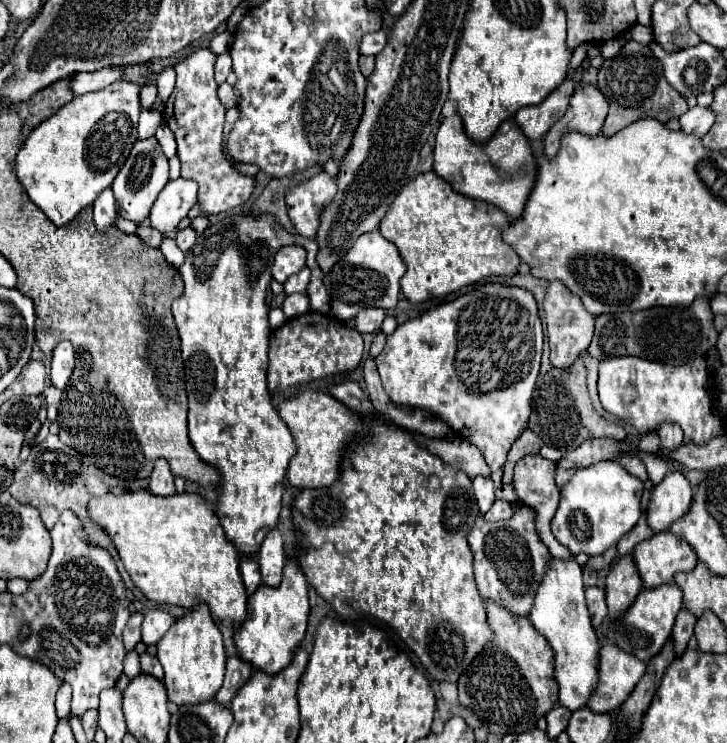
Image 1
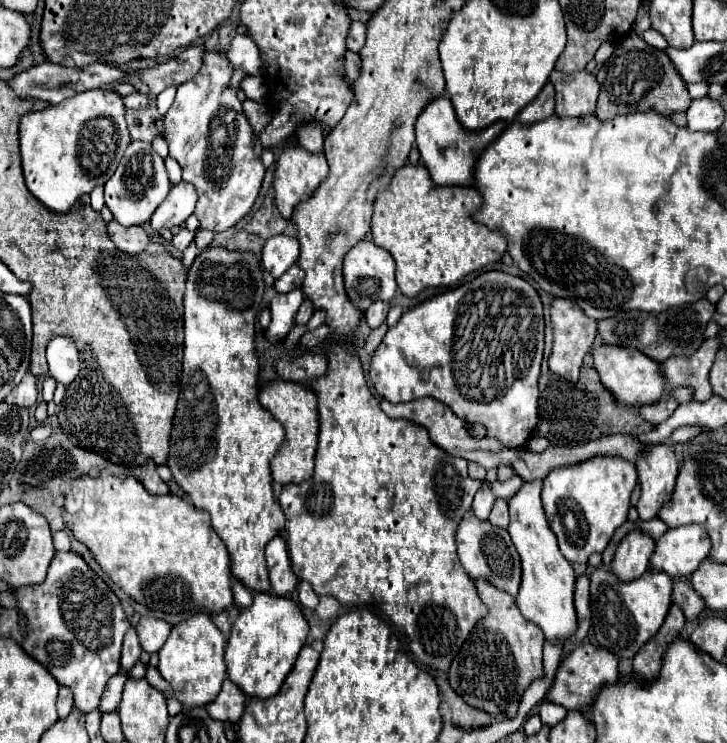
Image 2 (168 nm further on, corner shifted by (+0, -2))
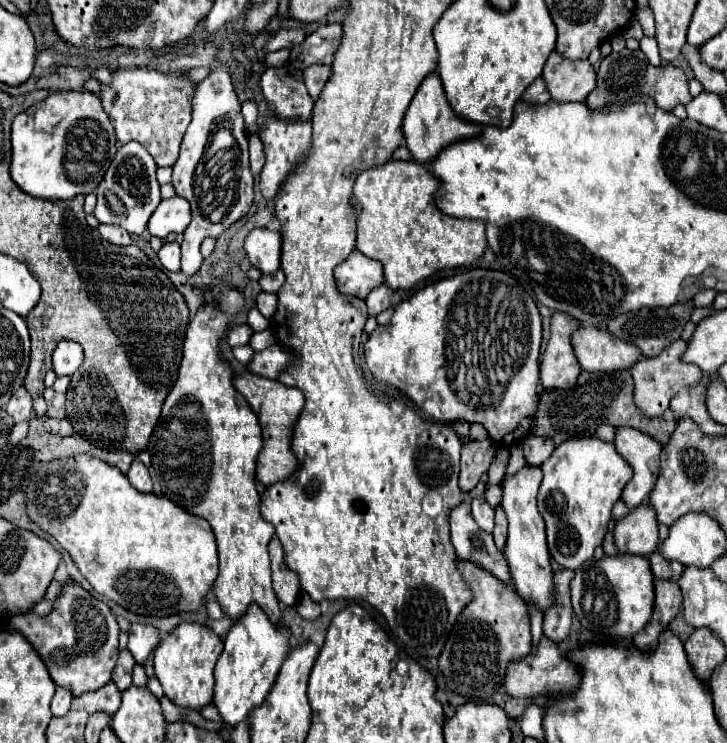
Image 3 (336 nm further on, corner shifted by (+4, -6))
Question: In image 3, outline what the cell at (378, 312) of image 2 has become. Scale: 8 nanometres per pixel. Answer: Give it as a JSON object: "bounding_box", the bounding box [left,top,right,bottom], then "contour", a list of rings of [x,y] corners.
{"bounding_box":[365,284,393,316],"contour":[[[381,284],[377,286],[375,290],[371,290],[367,296],[365,296],[365,304],[367,304],[367,310],[371,316],[377,316],[379,312],[387,310],[391,306],[391,296],[393,296],[393,290],[387,286],[387,284]]]}

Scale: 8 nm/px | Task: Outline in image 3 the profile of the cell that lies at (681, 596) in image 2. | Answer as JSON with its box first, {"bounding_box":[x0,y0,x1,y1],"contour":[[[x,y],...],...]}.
{"bounding_box":[649,548,683,580],"contour":[[[659,548],[649,556],[649,564],[651,570],[655,574],[655,578],[663,578],[663,580],[679,580],[681,572],[683,572],[683,564],[681,562],[673,562],[673,560],[665,560],[659,552]]]}

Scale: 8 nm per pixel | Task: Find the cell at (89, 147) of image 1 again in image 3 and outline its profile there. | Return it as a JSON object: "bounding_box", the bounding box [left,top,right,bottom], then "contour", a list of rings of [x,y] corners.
{"bounding_box":[11,92,117,200],"contour":[[[53,92],[29,110],[17,114],[11,126],[11,166],[13,182],[27,194],[45,200],[69,200],[77,194],[91,194],[99,186],[111,158],[117,152],[117,140],[111,118],[93,92]]]}

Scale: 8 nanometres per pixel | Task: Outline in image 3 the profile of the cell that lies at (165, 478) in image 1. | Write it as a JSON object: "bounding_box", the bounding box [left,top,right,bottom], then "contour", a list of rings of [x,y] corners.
{"bounding_box":[127,458,153,492],"contour":[[[137,458],[133,460],[133,464],[127,472],[127,478],[129,478],[131,486],[135,486],[139,492],[153,492],[153,482],[149,478],[149,472],[147,472],[145,464],[139,462]]]}

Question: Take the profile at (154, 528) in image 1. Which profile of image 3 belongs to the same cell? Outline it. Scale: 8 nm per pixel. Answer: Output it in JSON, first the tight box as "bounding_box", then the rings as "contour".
{"bounding_box":[25,454,217,616],"contour":[[[77,454],[47,462],[29,480],[25,498],[29,520],[49,532],[69,552],[81,574],[99,594],[133,614],[171,616],[195,612],[217,578],[217,544],[207,520],[183,512],[183,508],[163,496],[137,492],[119,468],[99,458]]]}

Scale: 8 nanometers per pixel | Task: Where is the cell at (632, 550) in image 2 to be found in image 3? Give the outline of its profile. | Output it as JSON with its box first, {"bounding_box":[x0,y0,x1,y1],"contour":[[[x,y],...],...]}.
{"bounding_box":[613,502,659,556],"contour":[[[647,502],[637,506],[625,518],[617,520],[613,534],[621,554],[649,556],[659,544],[657,520],[653,508]]]}

